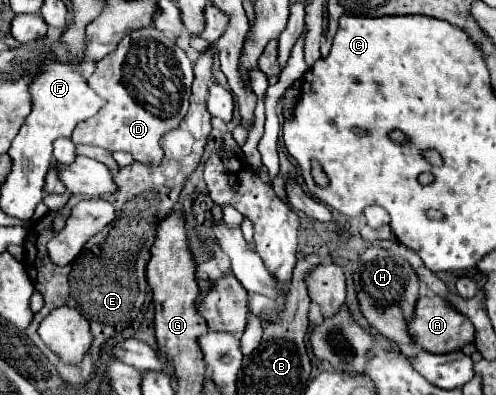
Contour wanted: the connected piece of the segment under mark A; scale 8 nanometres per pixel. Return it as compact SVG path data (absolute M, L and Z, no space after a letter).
M435 295L417 299L413 317L407 319L407 329L409 329L411 339L429 353L451 353L451 351L461 349L463 345L471 343L473 335L475 335L473 325L461 313L457 313L445 299L435 297Z

